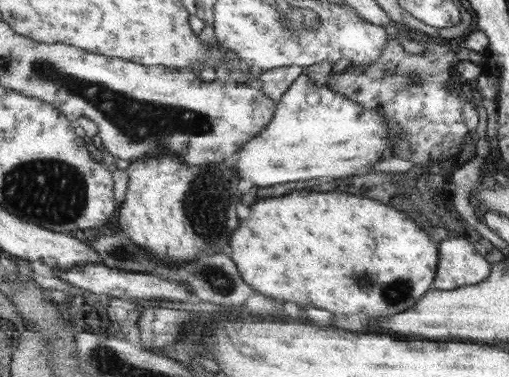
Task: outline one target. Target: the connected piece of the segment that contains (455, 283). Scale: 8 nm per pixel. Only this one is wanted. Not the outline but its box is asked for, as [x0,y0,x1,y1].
[433,234,492,290]

